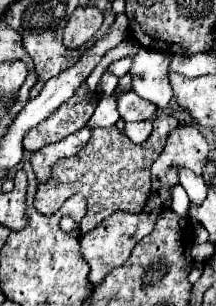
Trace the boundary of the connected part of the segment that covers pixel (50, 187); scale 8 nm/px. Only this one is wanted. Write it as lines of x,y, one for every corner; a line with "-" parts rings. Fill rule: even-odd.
158,114
154,118
154,132
144,144
134,144
126,134
118,132
116,126
94,128
90,142
72,158
60,158
52,164
50,182
38,186
34,206
42,214
54,214
72,194
82,194
88,200
88,212
82,218
82,234
96,228
110,214
124,210
130,214
142,212
150,196
150,166
160,156
168,134
180,122
174,116

